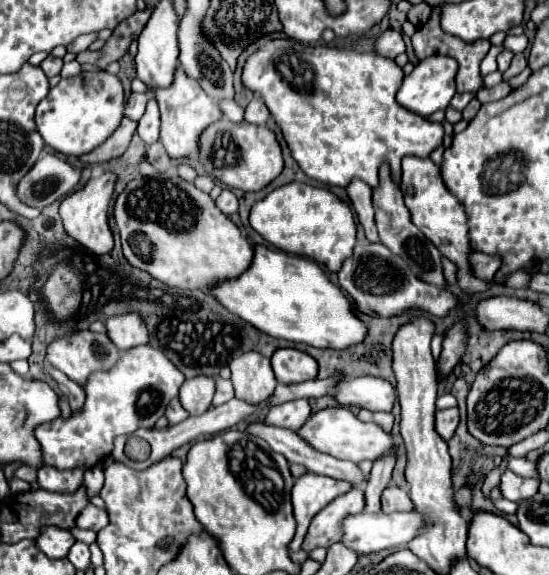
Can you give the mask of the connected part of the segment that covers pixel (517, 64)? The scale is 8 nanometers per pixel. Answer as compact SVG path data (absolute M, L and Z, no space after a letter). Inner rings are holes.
M516 53L516 55L514 55L514 59L512 59L510 69L504 73L504 79L516 77L518 73L522 73L522 71L524 71L524 67L526 67L526 57L524 57L524 53Z

